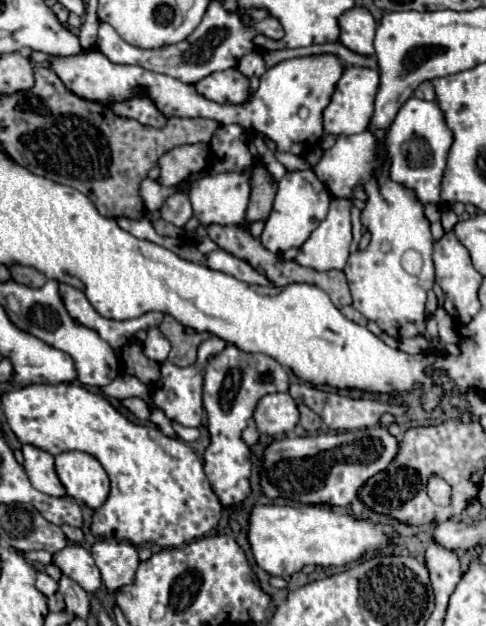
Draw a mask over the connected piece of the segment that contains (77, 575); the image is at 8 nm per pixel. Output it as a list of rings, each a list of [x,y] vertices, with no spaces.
[[[68,544],[64,548],[64,552],[56,552],[52,562],[62,570],[62,574],[66,574],[74,582],[78,582],[90,594],[96,592],[102,584],[102,574],[98,570],[92,554],[78,544]]]

